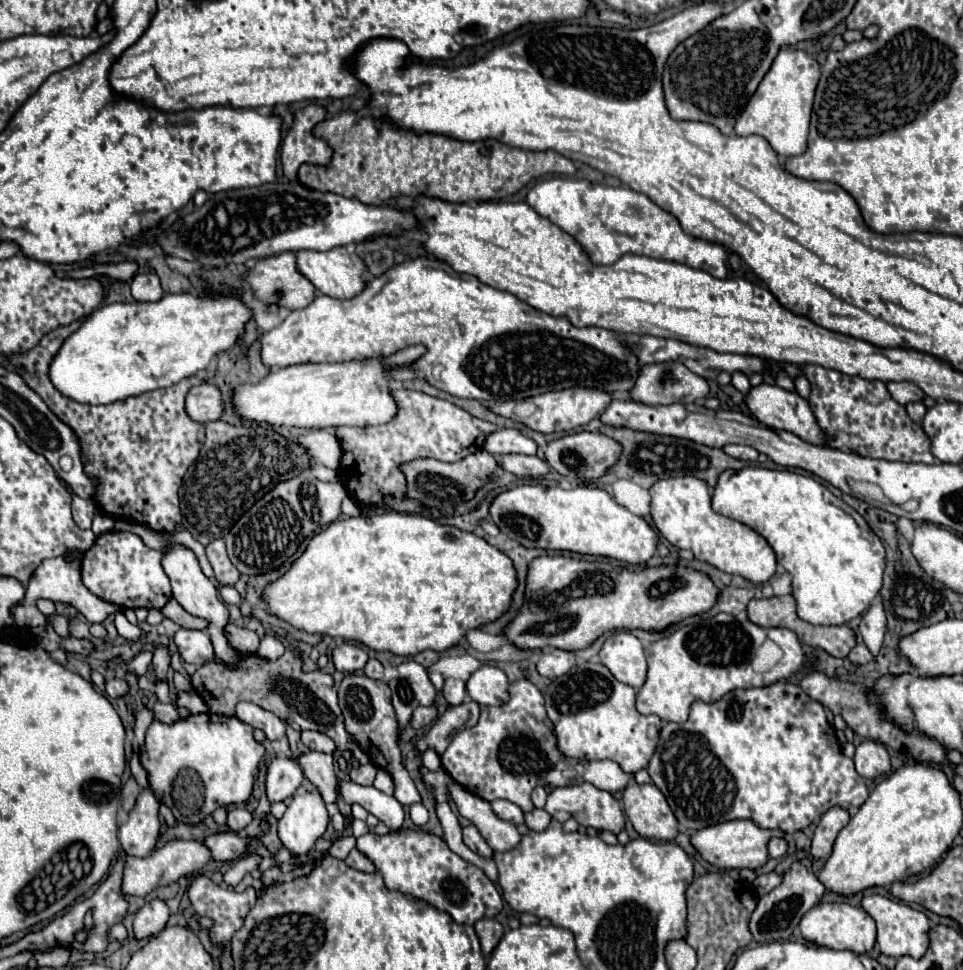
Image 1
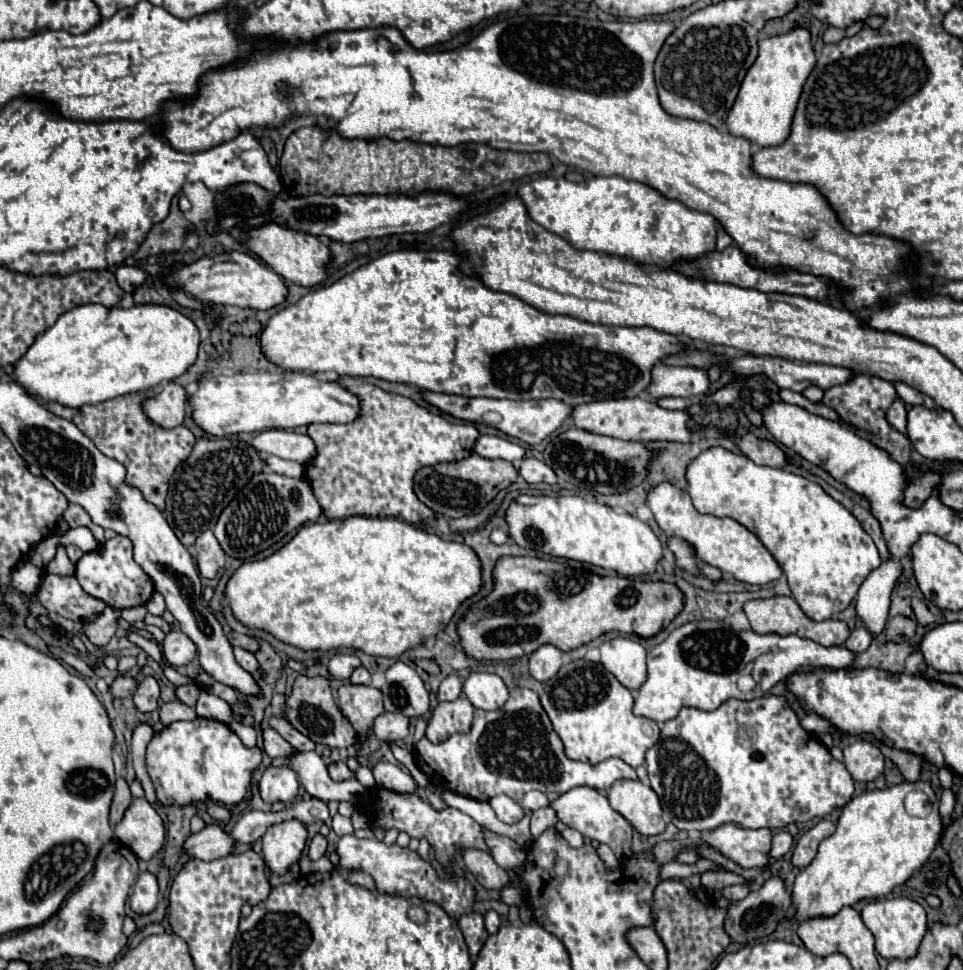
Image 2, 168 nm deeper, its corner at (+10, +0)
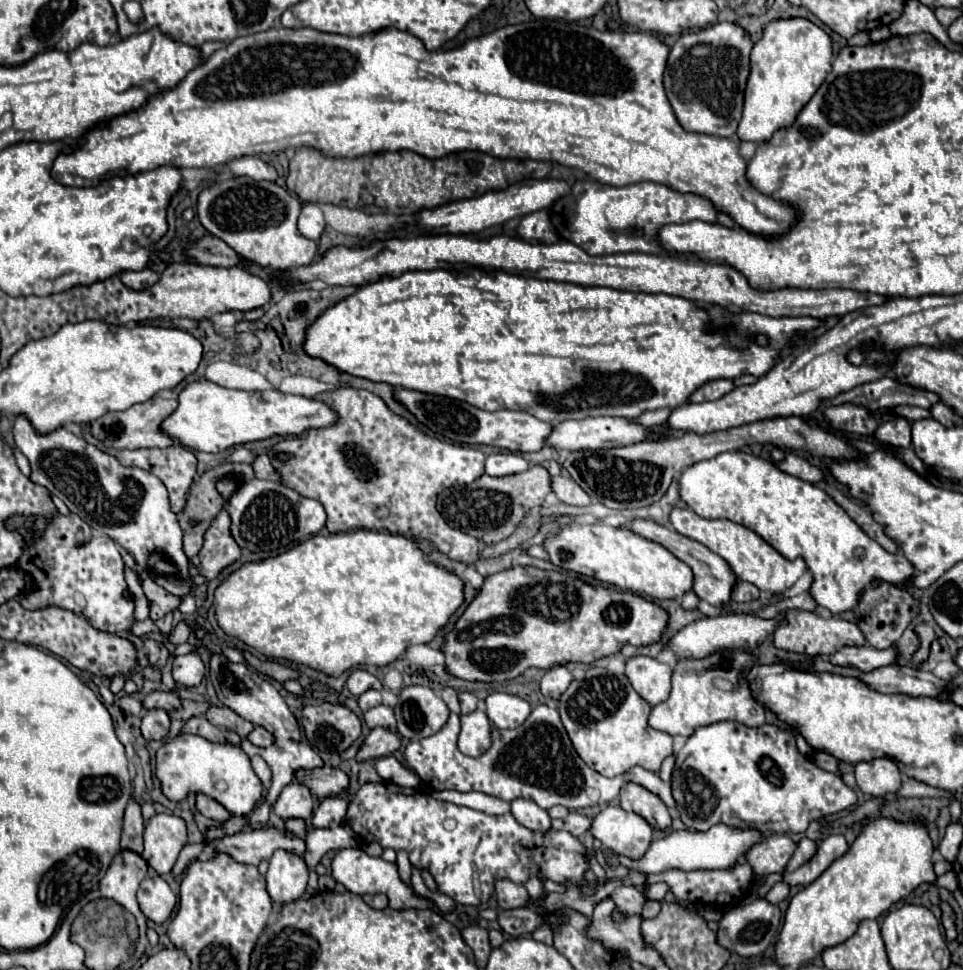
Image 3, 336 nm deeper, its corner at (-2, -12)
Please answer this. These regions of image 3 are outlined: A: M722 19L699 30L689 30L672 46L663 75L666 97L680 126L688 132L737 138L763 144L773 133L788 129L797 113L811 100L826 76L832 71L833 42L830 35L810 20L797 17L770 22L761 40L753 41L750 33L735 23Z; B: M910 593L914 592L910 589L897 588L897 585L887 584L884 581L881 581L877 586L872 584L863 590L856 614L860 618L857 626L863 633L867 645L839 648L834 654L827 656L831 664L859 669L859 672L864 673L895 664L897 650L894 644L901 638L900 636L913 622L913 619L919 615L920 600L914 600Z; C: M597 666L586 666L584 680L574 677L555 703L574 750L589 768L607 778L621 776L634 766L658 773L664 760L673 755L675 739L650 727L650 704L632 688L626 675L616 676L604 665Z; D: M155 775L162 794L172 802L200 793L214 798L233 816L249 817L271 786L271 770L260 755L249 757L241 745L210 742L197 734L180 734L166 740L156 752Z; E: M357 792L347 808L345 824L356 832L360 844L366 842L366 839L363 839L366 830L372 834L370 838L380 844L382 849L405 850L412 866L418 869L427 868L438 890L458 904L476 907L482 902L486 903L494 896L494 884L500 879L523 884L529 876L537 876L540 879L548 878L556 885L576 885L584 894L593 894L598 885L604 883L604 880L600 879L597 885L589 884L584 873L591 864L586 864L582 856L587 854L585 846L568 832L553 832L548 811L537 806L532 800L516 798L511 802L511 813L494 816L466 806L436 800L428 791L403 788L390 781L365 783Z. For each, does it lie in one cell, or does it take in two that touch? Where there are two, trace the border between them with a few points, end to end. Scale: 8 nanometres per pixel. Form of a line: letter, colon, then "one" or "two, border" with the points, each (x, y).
A: two, border (755, 41), (750, 52), (750, 69), (744, 88), (741, 118), (736, 128), (737, 134)
B: two, border (867, 645), (876, 649), (893, 646)
C: one
D: two, border (251, 757), (251, 767), (261, 781), (264, 791)
E: two, border (511, 812), (511, 815), (519, 823), (532, 831), (543, 832), (548, 829), (550, 830)

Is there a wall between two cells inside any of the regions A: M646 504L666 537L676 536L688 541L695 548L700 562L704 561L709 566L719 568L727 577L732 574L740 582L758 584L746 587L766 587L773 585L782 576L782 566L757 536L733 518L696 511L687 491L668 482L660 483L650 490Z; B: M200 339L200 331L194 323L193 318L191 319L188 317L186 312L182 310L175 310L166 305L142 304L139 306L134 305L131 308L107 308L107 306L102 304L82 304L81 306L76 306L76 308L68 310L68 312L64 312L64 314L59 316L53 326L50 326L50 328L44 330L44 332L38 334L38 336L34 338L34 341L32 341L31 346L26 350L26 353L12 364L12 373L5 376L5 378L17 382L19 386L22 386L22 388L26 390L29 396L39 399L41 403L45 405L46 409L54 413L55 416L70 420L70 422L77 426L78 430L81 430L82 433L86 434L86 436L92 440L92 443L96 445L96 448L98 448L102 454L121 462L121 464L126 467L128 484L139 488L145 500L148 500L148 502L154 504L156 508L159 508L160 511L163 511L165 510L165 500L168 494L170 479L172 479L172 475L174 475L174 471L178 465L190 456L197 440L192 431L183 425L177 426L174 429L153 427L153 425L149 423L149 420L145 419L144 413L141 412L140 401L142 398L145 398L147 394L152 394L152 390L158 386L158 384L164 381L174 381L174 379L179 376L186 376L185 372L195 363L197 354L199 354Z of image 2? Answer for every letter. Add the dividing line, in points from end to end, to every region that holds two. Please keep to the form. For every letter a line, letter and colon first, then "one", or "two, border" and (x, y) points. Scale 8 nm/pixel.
A: one
B: two, border (151, 390), (135, 391), (78, 407), (67, 407), (53, 401), (44, 404)

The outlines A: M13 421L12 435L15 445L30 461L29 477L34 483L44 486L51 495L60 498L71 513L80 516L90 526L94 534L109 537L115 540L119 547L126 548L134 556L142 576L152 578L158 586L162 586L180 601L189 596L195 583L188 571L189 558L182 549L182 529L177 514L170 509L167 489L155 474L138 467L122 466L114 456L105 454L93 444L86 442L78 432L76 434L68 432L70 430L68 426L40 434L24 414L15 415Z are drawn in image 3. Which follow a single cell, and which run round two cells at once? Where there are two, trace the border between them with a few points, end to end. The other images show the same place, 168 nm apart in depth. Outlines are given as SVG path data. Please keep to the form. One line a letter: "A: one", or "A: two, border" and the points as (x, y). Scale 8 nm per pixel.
A: one

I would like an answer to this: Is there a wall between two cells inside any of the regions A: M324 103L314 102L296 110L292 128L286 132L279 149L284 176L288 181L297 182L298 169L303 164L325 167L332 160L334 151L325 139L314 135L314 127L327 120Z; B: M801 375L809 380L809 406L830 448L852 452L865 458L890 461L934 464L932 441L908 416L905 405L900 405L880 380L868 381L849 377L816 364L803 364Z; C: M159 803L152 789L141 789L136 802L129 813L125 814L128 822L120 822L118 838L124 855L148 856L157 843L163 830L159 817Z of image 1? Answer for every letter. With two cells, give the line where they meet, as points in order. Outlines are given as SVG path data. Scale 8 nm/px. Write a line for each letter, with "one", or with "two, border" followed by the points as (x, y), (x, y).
A: one
B: one
C: one

